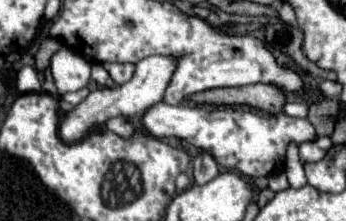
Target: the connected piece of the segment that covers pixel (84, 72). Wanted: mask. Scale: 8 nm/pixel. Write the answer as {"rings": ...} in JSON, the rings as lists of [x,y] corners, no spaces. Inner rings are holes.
{"rings":[[[62,45],[52,55],[52,61],[50,61],[50,71],[58,91],[76,91],[76,89],[88,87],[90,67],[92,67],[90,61],[86,61],[82,55],[74,53],[66,45]]]}

